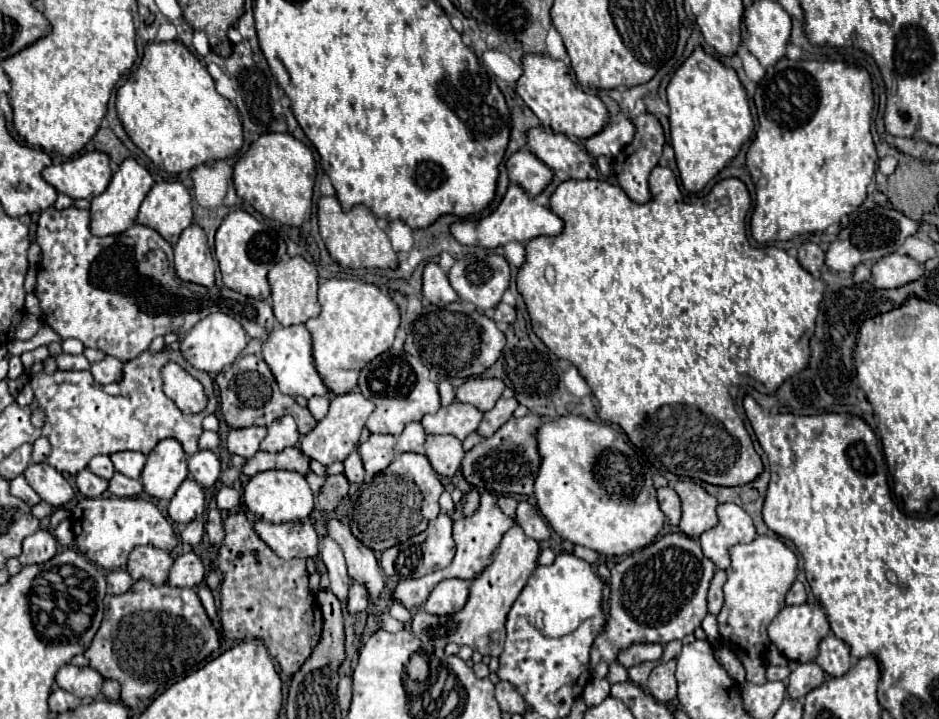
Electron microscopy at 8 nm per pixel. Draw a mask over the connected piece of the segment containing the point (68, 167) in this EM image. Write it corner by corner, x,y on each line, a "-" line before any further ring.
100,151
84,153
66,163
46,167
42,177
54,185
58,193
66,193
72,199
94,199
112,179
110,157

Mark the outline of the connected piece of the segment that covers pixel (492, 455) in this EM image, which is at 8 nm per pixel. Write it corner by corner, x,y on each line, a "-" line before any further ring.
526,415
522,419
512,417
506,425
502,425
492,437
484,443
476,445
472,451
466,453
462,461
462,471
466,481
470,481
478,489
492,491
496,495
518,493
518,495
532,495
534,493
534,479
538,475
538,467
542,457
538,455
538,427
542,425
542,417

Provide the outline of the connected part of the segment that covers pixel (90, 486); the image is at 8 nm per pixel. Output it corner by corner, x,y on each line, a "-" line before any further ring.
84,469
76,475
76,487
86,497
100,497
108,489
108,481
94,475
90,469

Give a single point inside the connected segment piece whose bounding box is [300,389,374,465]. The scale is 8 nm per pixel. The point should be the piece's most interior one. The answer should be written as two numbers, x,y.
334,438

